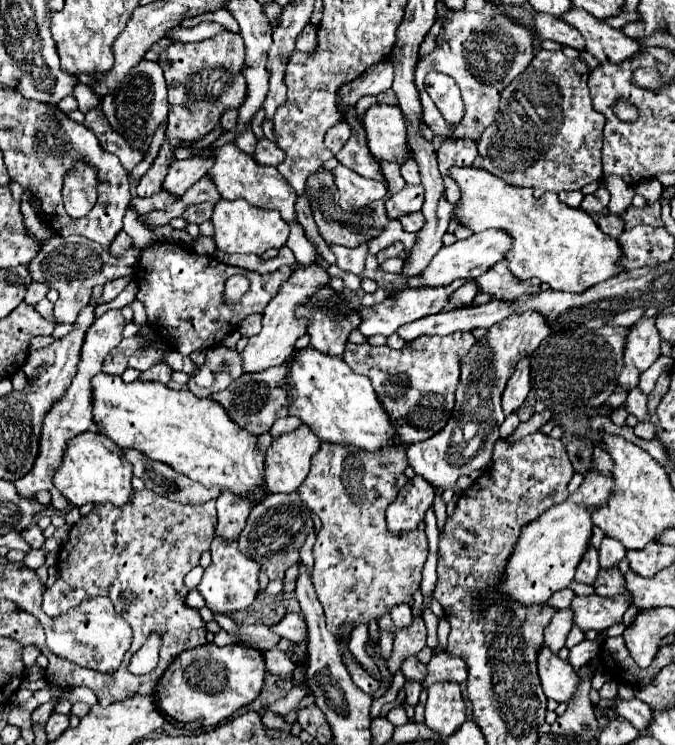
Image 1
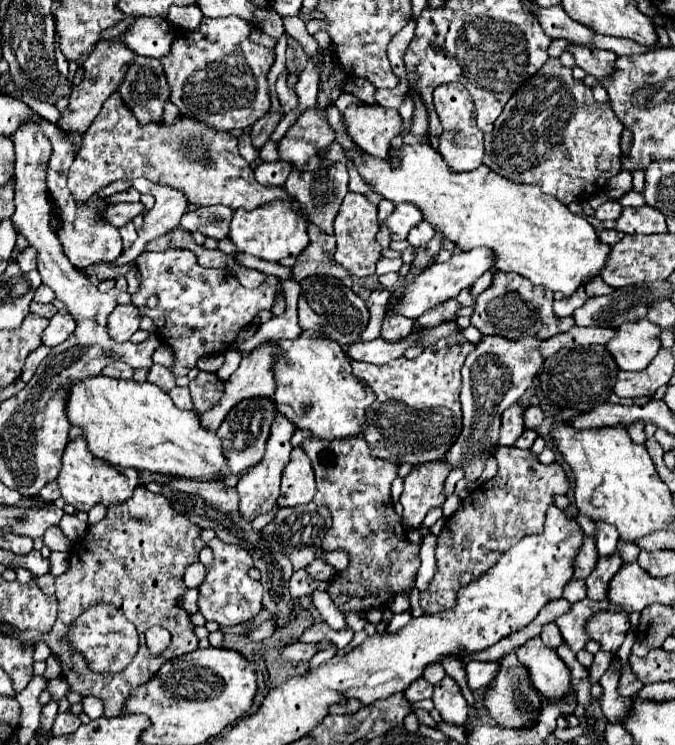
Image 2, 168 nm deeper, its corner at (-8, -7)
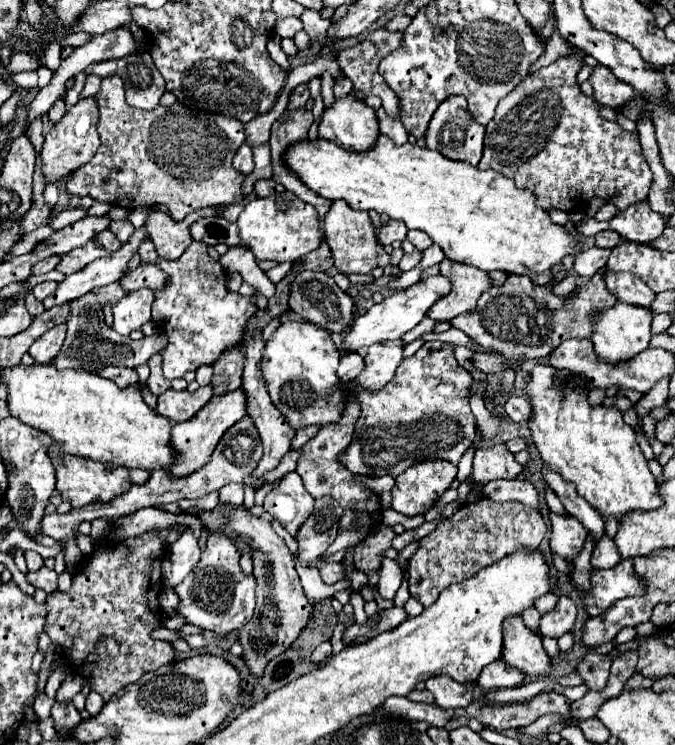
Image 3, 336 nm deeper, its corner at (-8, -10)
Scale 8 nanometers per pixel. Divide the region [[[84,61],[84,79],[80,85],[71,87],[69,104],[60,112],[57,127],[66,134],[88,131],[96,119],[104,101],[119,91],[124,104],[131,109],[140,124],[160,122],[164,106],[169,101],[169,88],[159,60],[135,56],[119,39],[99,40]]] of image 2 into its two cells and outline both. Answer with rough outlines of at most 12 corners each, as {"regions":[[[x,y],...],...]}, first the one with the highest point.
{"regions":[[[119,39],[99,40],[71,87],[57,127],[88,131],[135,59]],[[135,56],[117,89],[140,124],[160,122],[159,60]]]}

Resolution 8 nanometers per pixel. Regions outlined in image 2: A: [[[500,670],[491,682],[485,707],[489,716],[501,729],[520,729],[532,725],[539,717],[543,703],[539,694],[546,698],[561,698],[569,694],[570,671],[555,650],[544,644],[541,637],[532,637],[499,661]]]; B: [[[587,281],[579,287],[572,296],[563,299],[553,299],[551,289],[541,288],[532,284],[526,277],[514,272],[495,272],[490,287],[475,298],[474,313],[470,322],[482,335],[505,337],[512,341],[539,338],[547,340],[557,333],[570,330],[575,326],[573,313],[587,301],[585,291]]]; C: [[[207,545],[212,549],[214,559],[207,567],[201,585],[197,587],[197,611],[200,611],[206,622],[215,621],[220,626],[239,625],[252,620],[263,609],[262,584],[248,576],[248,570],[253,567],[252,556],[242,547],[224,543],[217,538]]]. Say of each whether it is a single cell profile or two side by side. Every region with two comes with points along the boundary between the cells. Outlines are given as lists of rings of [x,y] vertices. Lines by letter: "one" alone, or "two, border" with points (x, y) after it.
A: two, border (515, 650), (515, 656), (527, 672), (528, 680), (539, 693)
B: two, border (554, 300), (552, 302), (552, 309), (558, 317), (572, 316)
C: one

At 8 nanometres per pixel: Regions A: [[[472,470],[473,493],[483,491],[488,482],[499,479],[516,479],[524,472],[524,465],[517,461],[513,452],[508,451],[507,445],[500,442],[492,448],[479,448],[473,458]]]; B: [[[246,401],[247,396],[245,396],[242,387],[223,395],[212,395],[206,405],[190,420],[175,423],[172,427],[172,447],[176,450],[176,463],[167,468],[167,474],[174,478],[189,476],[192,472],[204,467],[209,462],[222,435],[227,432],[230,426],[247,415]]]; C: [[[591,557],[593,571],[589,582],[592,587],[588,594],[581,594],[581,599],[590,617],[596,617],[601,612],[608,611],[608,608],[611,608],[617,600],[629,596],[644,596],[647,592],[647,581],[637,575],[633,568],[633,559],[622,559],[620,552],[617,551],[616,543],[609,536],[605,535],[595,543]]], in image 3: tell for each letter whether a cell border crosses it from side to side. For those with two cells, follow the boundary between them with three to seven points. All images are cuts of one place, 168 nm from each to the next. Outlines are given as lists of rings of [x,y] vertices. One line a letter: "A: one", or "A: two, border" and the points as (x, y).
A: one
B: one
C: two, border (622, 559), (610, 567), (593, 570)

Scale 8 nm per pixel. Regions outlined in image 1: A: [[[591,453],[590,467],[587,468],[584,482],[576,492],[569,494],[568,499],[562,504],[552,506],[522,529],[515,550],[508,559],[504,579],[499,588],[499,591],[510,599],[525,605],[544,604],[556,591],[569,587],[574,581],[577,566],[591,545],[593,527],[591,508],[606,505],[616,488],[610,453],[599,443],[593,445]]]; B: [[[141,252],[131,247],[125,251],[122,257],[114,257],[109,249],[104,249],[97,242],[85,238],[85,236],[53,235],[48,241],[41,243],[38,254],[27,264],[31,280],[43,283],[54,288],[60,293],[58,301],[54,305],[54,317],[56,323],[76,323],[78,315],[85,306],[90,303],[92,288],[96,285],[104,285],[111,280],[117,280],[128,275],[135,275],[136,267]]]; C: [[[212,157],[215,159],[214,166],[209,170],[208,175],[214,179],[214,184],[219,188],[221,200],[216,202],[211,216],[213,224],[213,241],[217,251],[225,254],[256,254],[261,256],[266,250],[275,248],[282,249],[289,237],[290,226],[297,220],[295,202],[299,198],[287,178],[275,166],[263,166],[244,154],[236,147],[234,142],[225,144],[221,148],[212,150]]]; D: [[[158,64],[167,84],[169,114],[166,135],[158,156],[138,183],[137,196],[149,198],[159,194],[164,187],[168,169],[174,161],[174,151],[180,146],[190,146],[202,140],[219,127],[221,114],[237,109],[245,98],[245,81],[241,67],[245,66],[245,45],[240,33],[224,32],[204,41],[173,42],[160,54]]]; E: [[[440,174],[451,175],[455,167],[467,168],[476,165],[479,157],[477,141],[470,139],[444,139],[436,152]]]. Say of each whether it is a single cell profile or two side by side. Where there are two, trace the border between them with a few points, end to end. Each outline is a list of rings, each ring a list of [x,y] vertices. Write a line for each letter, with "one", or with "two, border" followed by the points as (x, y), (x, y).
A: one
B: one
C: two, border (221, 199), (243, 198), (257, 207), (274, 209), (288, 225)
D: one
E: one

